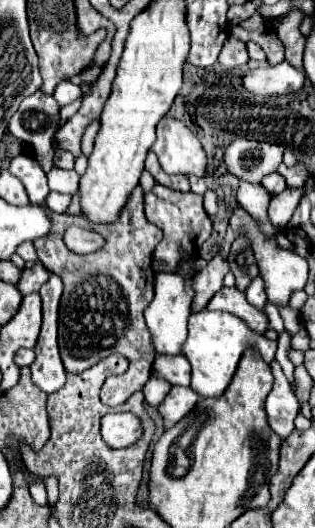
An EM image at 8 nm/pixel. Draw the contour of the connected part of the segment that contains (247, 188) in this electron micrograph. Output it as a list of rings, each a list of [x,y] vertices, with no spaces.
[[[241,181],[239,191],[237,191],[237,201],[251,215],[251,219],[259,225],[259,231],[265,237],[273,237],[277,233],[267,215],[269,199],[271,199],[271,195],[267,189],[263,189],[263,185],[253,185],[253,183]]]

